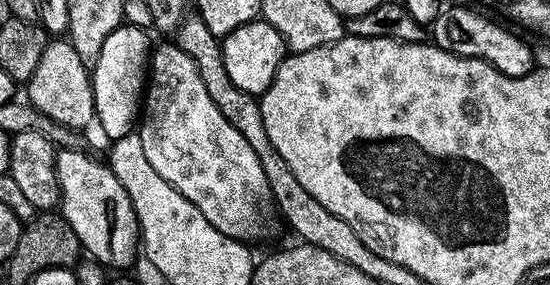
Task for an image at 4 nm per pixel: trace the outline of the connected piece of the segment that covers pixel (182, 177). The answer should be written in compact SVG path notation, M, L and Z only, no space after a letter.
M174 43L153 52L138 134L148 163L160 177L194 203L220 233L245 243L252 242L263 233L262 209L271 200L271 193L261 160L242 133L222 115L214 99L210 98L196 61Z

